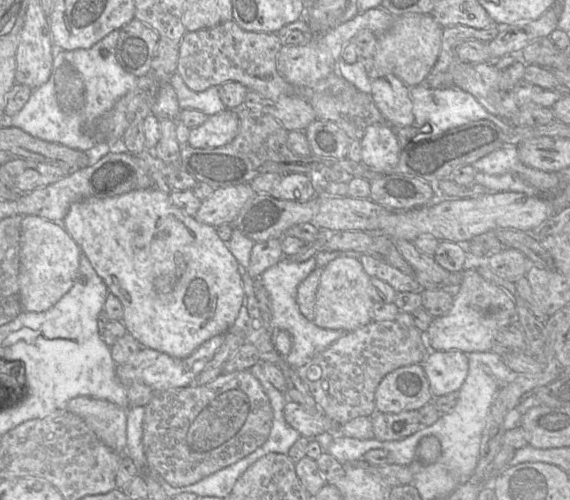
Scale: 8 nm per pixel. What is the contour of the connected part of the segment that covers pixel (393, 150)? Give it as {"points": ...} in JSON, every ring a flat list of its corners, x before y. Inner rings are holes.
{"points":[[387,123,368,126,360,139,361,162,373,172,386,173,398,163,400,144,395,129]]}

